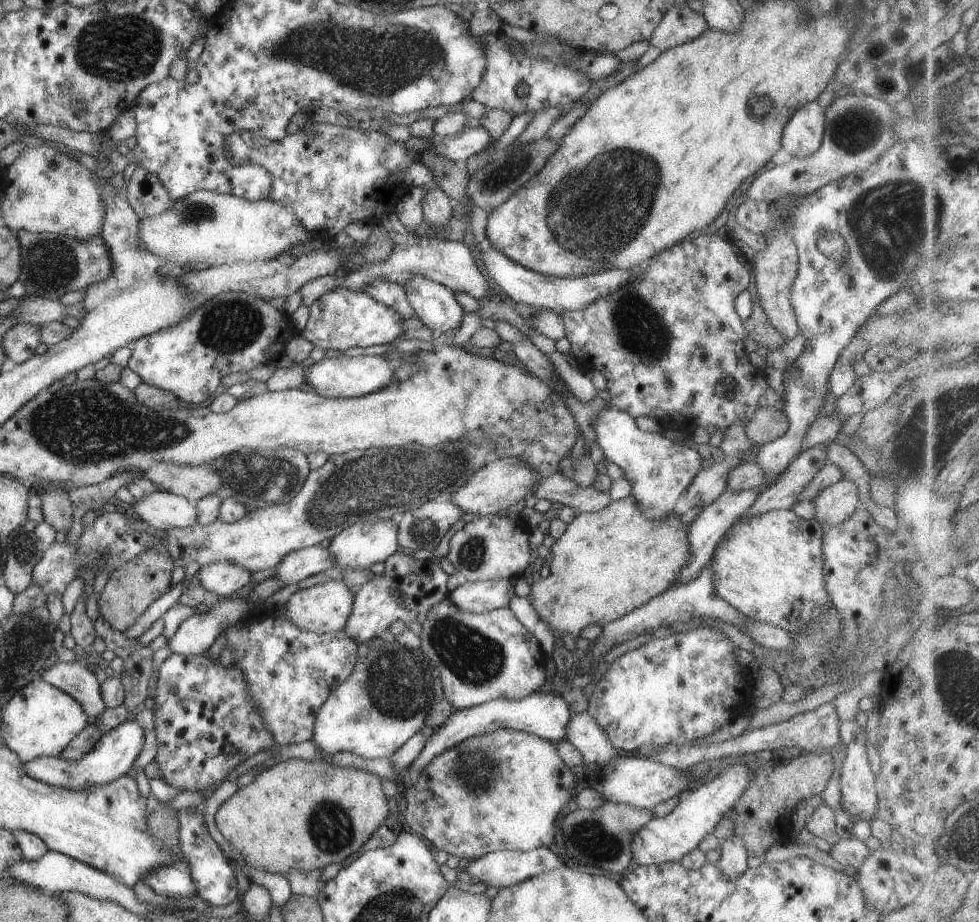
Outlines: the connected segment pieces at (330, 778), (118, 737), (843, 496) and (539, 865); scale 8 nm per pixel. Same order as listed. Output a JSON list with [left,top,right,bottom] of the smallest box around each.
[[214,758,388,874],[22,720,146,789],[811,479,859,526],[465,846,564,889]]

